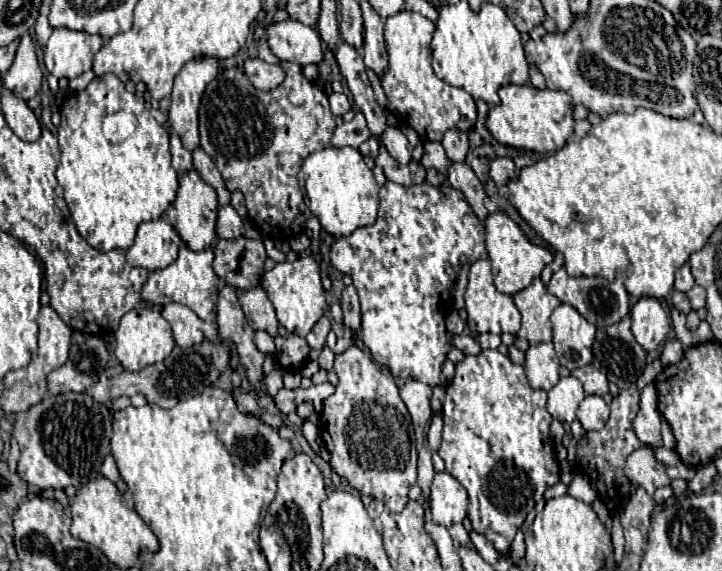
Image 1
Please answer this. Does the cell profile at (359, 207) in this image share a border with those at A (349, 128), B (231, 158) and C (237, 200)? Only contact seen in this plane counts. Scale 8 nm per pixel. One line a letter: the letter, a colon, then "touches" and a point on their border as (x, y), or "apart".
A: touches (344, 146)
B: touches (299, 181)
C: apart

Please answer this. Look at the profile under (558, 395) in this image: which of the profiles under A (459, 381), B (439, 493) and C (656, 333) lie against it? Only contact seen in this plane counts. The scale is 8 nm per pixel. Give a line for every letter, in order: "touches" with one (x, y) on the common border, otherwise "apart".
A: touches (546, 406)
B: apart
C: apart

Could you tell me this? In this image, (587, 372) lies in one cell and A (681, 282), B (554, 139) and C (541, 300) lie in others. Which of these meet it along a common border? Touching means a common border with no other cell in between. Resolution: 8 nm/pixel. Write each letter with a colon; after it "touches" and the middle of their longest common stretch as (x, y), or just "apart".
A: apart
B: apart
C: apart

